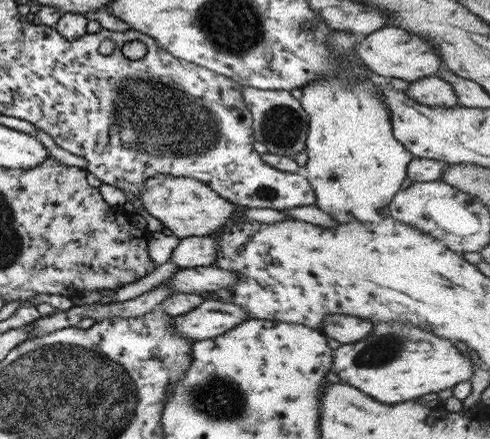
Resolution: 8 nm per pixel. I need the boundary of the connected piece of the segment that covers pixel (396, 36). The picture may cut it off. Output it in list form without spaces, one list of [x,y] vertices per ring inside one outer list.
[[[386,25],[372,33],[359,37],[354,45],[355,55],[360,63],[368,70],[382,77],[396,77],[408,83],[421,77],[432,76],[440,67],[440,56],[434,50],[432,42],[428,42],[424,36],[414,34],[410,30],[404,30],[398,26]]]

